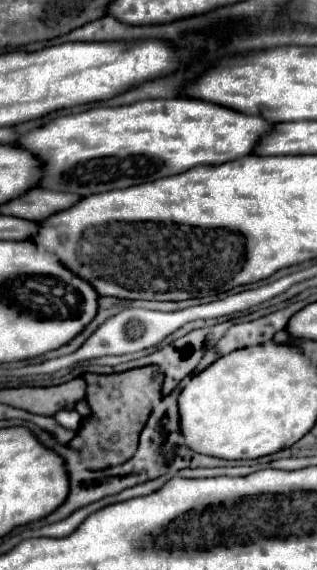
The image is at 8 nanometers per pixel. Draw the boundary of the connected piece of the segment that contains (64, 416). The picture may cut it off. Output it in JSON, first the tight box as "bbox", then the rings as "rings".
{"bbox":[53,411,81,431],"rings":[[[57,411],[53,415],[53,419],[65,427],[65,429],[71,429],[71,431],[77,431],[79,425],[81,425],[81,415],[77,411]]]}

